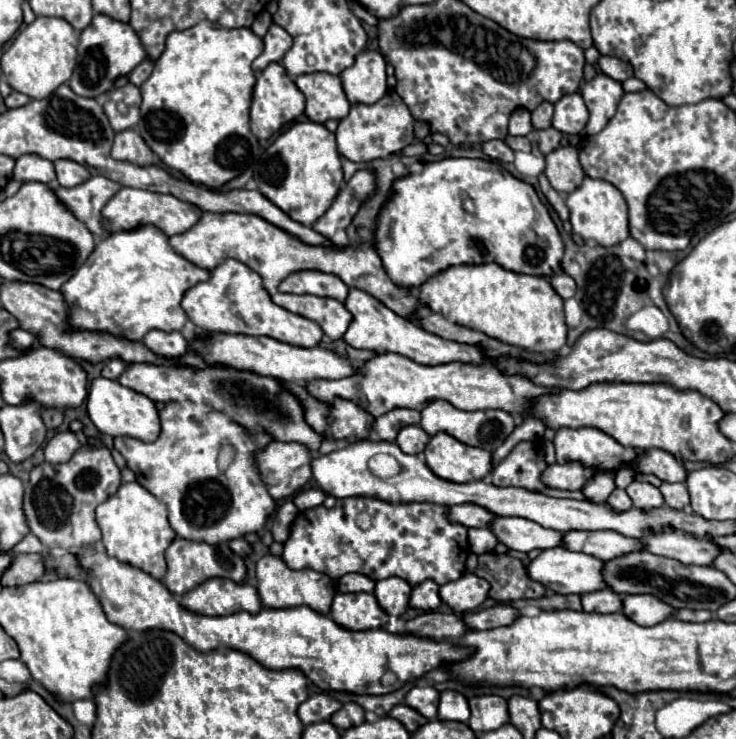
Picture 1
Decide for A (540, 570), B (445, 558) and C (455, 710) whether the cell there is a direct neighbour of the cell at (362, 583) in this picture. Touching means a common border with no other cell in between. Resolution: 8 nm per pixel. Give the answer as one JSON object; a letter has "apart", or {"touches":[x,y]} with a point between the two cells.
{"A":"apart","B":{"touches":[357,572]},"C":"apart"}

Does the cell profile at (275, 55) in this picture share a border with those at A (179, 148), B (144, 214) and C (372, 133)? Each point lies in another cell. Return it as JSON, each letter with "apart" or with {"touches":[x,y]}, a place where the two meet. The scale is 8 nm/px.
{"A":{"touches":[257,56]},"B":"apart","C":"apart"}

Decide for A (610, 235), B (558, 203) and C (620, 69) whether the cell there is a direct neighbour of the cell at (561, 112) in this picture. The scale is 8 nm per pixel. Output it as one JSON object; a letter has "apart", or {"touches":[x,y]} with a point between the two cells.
{"A":"apart","B":"apart","C":"apart"}

